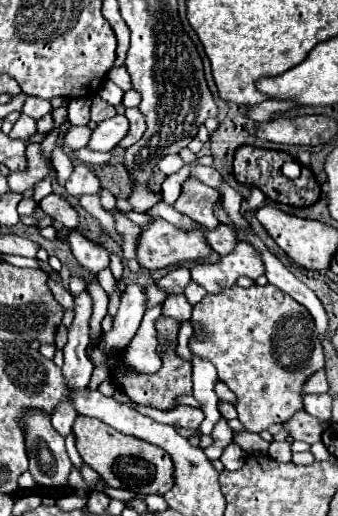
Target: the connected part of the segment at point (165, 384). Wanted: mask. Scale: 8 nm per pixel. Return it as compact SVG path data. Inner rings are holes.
M161 315L157 321L155 321L155 329L157 329L157 341L159 345L165 345L165 353L163 353L163 365L157 373L151 373L151 375L145 375L145 373L137 373L133 369L129 369L125 363L123 363L123 357L121 355L115 355L115 361L117 361L117 367L113 369L111 373L111 379L113 383L137 405L149 405L149 407L155 407L155 409L161 409L161 411L171 411L173 407L177 407L177 397L179 395L191 395L193 393L193 383L191 383L191 361L185 361L177 355L177 333L179 333L179 327L181 323L171 319L171 317L165 317Z

